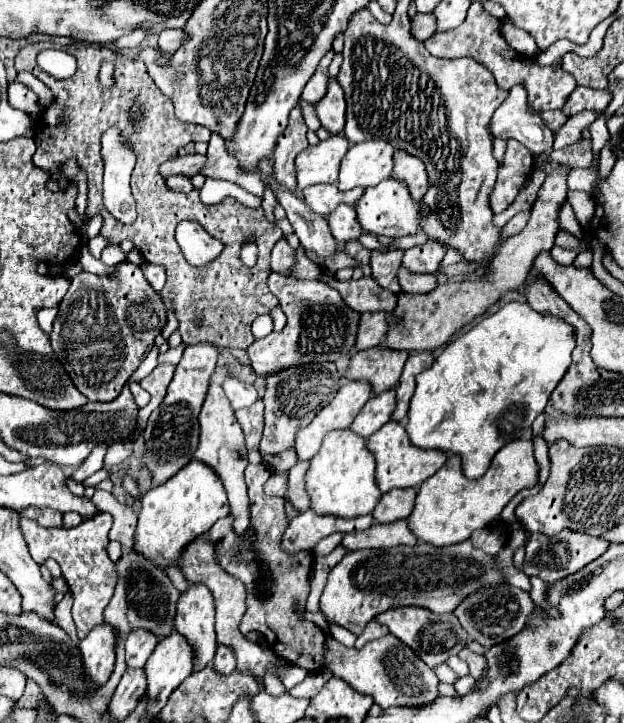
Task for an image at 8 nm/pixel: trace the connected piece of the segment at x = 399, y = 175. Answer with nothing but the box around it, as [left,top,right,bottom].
[390,151,428,201]

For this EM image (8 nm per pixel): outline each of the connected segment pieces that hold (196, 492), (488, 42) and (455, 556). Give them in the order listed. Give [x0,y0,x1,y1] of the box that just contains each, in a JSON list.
[[132,459,226,571],[424,1,576,111],[320,541,508,635]]

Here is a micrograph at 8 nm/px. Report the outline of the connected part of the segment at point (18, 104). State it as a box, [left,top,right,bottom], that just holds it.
[8,83,40,119]

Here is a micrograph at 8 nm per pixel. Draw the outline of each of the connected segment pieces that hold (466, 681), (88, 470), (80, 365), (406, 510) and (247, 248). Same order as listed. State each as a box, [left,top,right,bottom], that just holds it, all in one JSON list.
[[454,675,476,695],[66,449,106,481],[50,263,166,401],[372,489,416,523],[242,243,258,267]]

